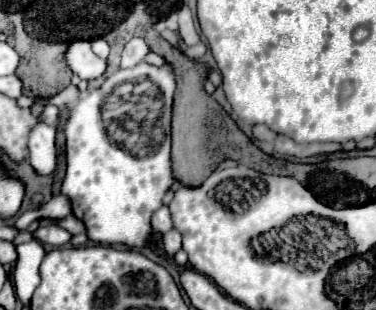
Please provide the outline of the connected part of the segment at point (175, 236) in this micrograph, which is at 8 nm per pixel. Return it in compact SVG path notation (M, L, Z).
M171 229L167 231L163 237L161 237L161 245L165 249L167 255L175 255L179 249L181 249L181 233L177 229Z

